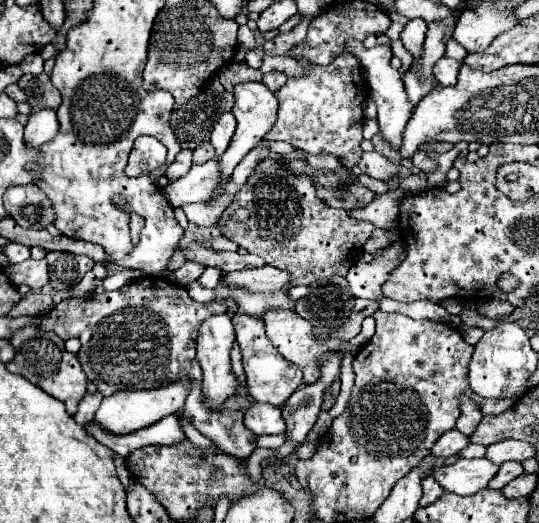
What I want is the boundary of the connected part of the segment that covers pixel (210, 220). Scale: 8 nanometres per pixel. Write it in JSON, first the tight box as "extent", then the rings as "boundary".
{"extent":[182,196,234,226],"boundary":[[[220,196],[218,200],[210,200],[210,202],[200,202],[200,204],[188,204],[182,206],[184,214],[188,216],[188,220],[196,226],[214,226],[216,220],[220,218],[222,210],[232,202],[234,196]]]}

